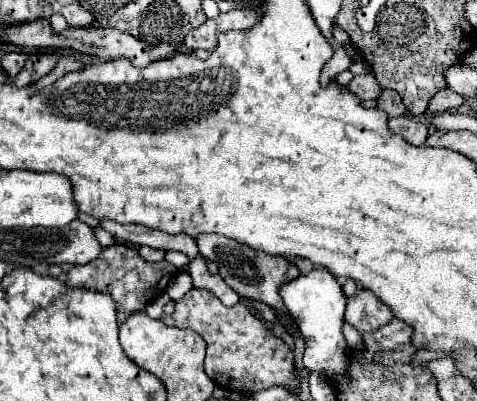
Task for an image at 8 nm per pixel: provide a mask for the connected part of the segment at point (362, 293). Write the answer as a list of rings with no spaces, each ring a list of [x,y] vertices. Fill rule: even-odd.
[[[361,288],[351,298],[347,298],[345,320],[353,324],[361,334],[385,326],[391,318],[393,318],[391,308],[383,304],[371,290]]]

